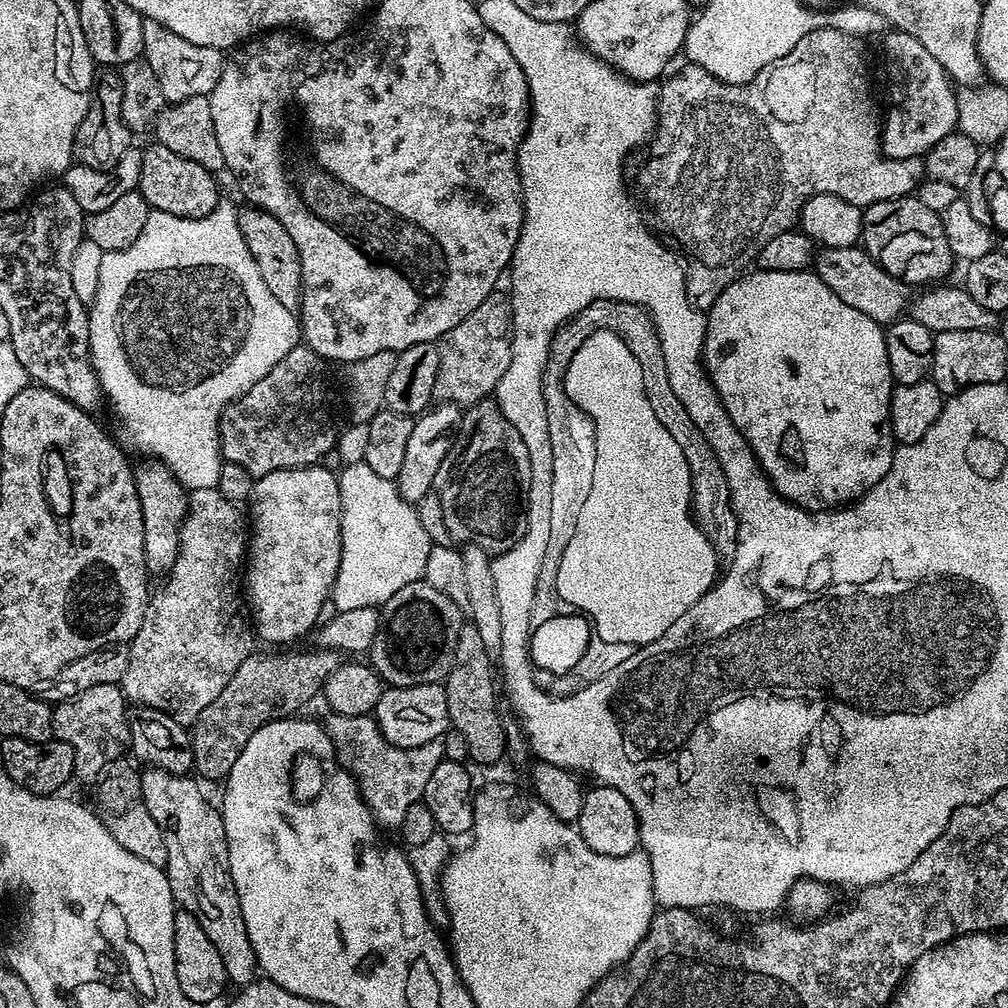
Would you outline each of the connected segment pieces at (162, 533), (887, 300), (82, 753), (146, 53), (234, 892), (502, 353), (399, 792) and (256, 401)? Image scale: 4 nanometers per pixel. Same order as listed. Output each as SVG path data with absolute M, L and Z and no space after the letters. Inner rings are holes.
M159 462L153 465L153 468L135 469L136 489L142 506L144 553L148 559L148 567L153 573L163 573L171 569L172 563L176 561L176 553L180 549L180 527L188 512L189 493L169 468Z
M821 247L814 256L814 275L827 286L846 306L854 306L881 326L887 326L894 320L901 319L900 312L909 307L909 285L903 280L896 280L881 270L879 264L864 251L863 247L826 248Z
M117 685L90 686L82 694L55 705L52 731L55 739L66 742L74 750L75 775L99 777L110 762L121 759L130 744L129 709L124 709L126 697Z
M156 20L144 21L143 59L158 74L160 85L164 91L164 99L168 102L185 100L191 96L208 96L214 86L222 78L226 56L221 49L210 46L198 46L178 34L174 34L165 24Z
M148 766L141 771L140 777L144 807L167 825L174 841L171 875L178 884L180 879L181 886L196 899L195 911L202 917L212 940L215 940L224 955L229 981L236 986L253 983L258 976L256 951L248 937L248 927L240 905L240 891L236 888L230 866L228 835L221 809L217 805L215 808L204 797L203 790L191 780L191 775L176 776L164 768Z
M507 295L487 296L471 314L466 314L454 330L440 337L438 347L438 378L433 397L437 401L471 406L489 399L500 384L512 357L512 301Z
M329 715L326 731L336 747L336 754L341 764L356 777L357 784L364 794L368 809L381 829L399 829L406 815L406 810L414 803L423 801L426 782L434 774L434 766L444 759L444 746L440 740L431 740L422 746L403 748L394 746L384 739L380 727L371 715L337 716Z
M301 342L296 345L266 378L254 382L250 390L238 400L233 400L220 420L220 450L225 461L238 463L259 478L274 470L310 468L321 463L328 451L337 447L338 427L332 421L332 408L328 405L328 368L323 356Z

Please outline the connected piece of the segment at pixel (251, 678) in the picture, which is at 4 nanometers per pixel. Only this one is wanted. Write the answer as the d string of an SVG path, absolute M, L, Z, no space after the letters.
M318 648L306 652L294 652L292 654L259 654L253 652L248 655L245 662L238 666L225 689L210 702L203 710L196 723L192 726L192 757L193 767L200 775L210 780L223 781L227 779L238 755L245 748L247 742L262 725L271 720L285 719L295 715L296 710L306 705L316 694L323 689L328 676L344 663L344 654L336 649Z

